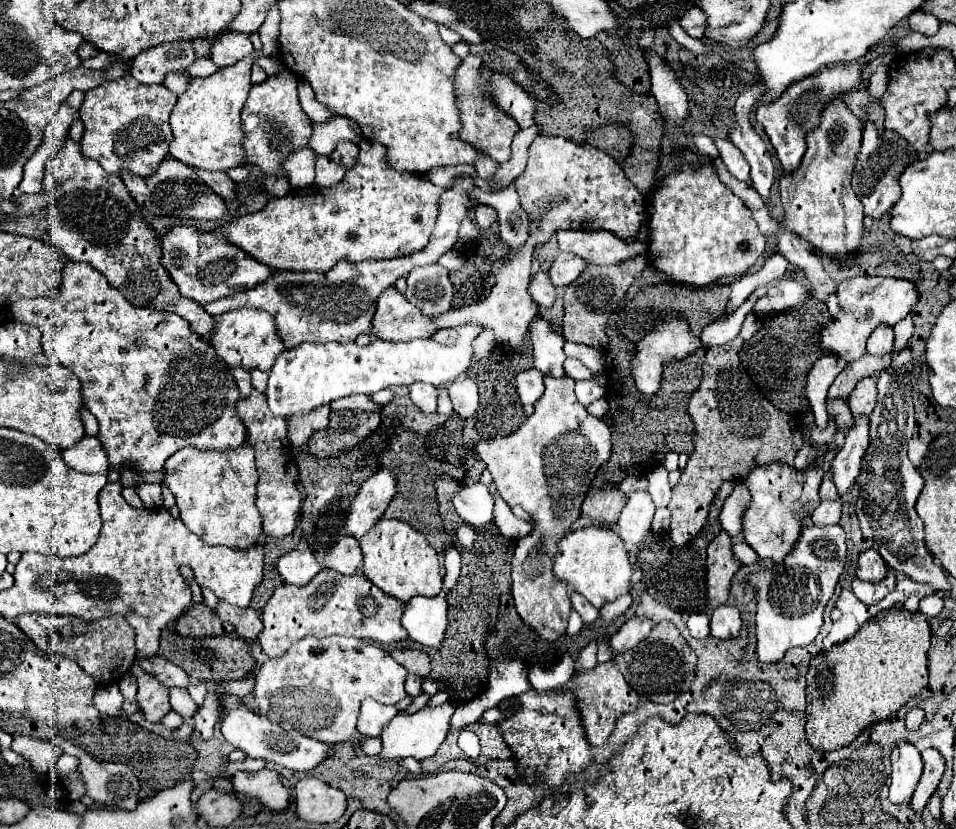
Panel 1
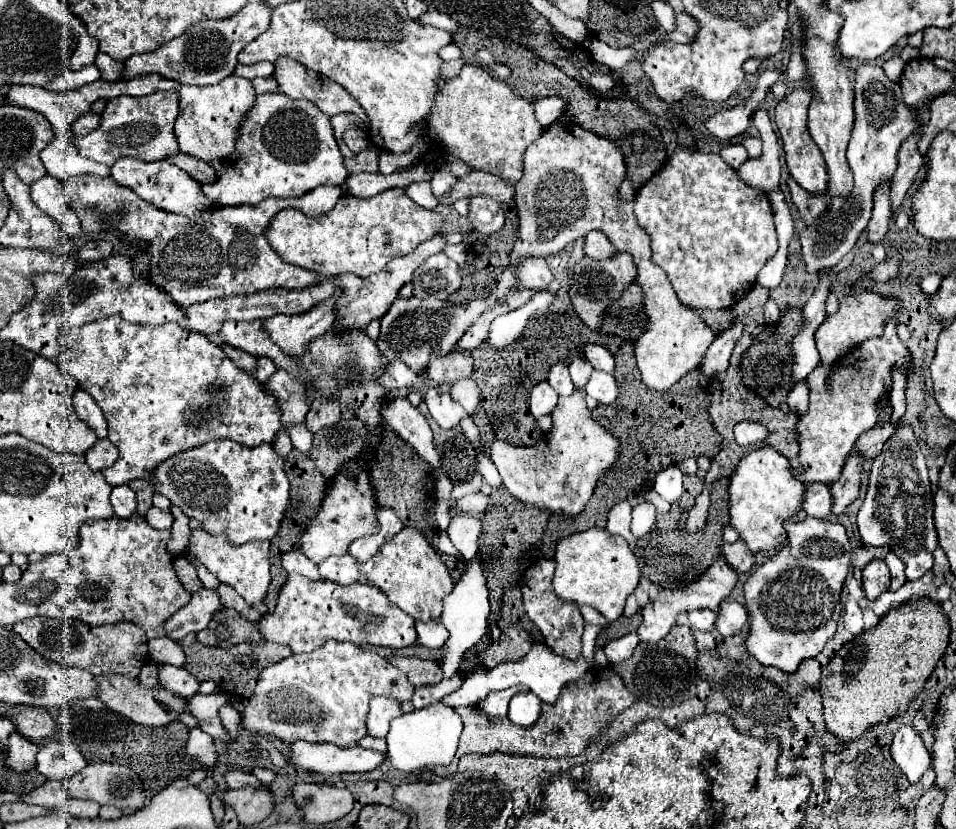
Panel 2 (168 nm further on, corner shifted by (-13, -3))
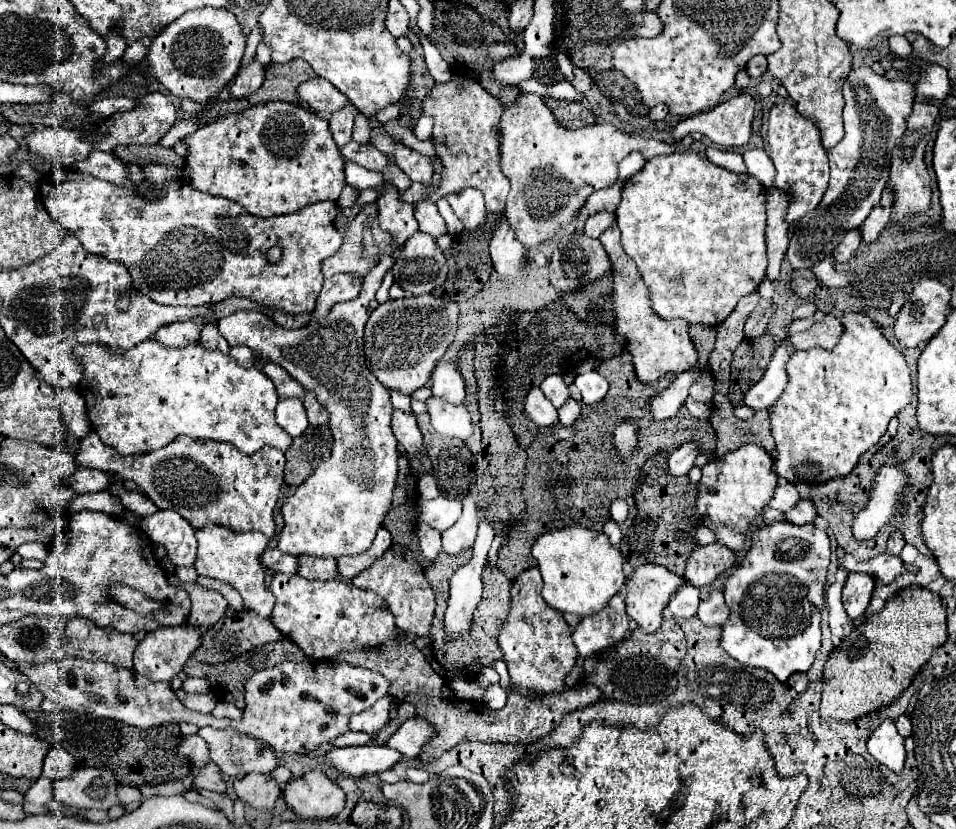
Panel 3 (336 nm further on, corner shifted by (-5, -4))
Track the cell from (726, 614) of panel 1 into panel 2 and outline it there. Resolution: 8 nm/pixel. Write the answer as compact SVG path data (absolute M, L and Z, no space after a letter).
M723 601L715 629L723 637L731 637L731 635L739 635L745 625L747 625L747 609L737 601Z

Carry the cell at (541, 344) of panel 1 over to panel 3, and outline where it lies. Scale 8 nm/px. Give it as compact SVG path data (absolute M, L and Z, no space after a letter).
M559 374L547 376L541 384L541 390L553 402L555 408L561 408L569 400L569 388L567 388L567 384L563 382L563 378Z

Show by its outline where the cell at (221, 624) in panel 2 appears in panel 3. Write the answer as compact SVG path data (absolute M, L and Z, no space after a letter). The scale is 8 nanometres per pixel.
M247 610L235 612L235 614L219 620L219 624L215 624L211 630L207 630L203 634L201 648L199 648L199 652L195 652L193 658L199 662L205 662L205 664L221 664L221 662L229 662L229 660L241 656L243 652L249 652L267 642L277 642L281 638L283 638L283 634L271 624L269 618L261 618L259 614L247 612Z

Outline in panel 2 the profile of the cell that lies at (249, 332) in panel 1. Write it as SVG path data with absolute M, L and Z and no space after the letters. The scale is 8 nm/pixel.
M335 297L319 303L307 313L289 317L289 315L271 315L263 319L263 331L285 355L303 355L311 343L329 331L333 325L333 305Z

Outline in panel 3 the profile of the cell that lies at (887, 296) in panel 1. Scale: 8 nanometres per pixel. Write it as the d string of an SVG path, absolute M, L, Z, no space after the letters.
M815 312L807 320L793 320L785 326L785 340L795 350L809 350L809 348L833 348L843 334L843 326L831 314Z

